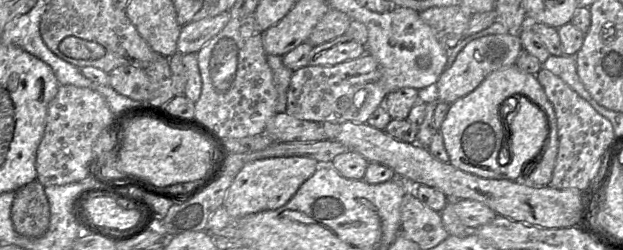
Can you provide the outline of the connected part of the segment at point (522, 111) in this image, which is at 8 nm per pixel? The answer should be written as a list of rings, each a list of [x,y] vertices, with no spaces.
[[[521,95],[512,97],[516,97],[518,102],[515,110],[508,114],[509,123],[507,128],[511,129],[512,136],[511,159],[506,165],[501,165],[501,174],[503,174],[506,179],[521,181],[524,166],[526,165],[526,172],[529,164],[540,156],[541,147],[546,137],[548,120],[544,111],[526,96]]]

